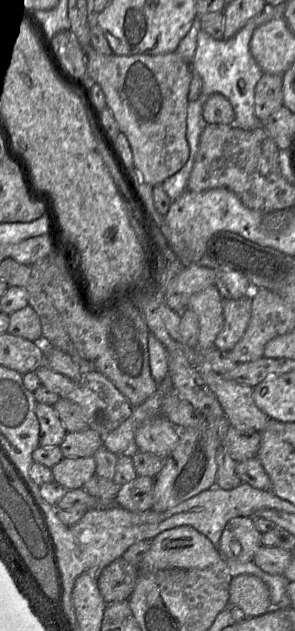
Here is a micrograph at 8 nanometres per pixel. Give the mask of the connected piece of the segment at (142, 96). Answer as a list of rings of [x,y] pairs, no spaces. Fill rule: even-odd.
[[[92,46],[83,47],[87,76],[103,90],[107,107],[117,121],[121,133],[129,143],[133,154],[134,167],[144,181],[152,186],[162,184],[171,175],[178,172],[189,157],[189,145],[186,139],[186,118],[188,91],[192,79],[190,64],[175,52],[149,55],[104,55]]]

